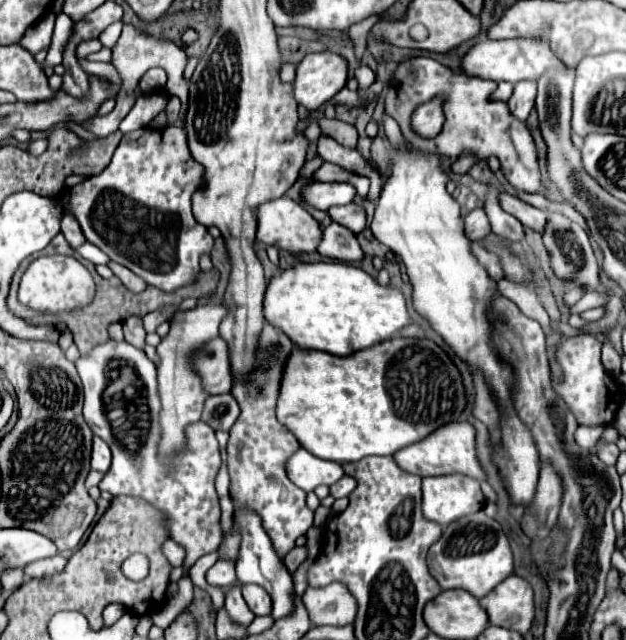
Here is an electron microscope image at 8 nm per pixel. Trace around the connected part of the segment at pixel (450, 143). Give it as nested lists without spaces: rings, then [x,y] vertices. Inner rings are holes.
[[[411,59],[411,61],[401,63],[397,71],[415,71],[411,79],[403,79],[403,83],[413,81],[415,85],[413,85],[413,89],[397,91],[397,95],[393,95],[393,85],[391,85],[391,91],[389,91],[387,103],[385,103],[385,111],[399,123],[403,137],[415,149],[421,149],[425,153],[439,153],[439,155],[445,155],[451,159],[457,159],[465,151],[473,153],[477,159],[487,159],[487,157],[495,155],[501,161],[503,175],[515,189],[527,191],[527,193],[545,193],[541,179],[539,179],[537,151],[535,151],[535,143],[531,139],[529,129],[525,127],[525,123],[517,121],[509,113],[509,107],[505,101],[491,99],[493,91],[497,89],[497,83],[485,81],[485,79],[469,79],[465,75],[455,75],[451,69],[443,67],[441,63],[437,63],[433,59]],[[437,93],[443,93],[447,97],[445,107],[443,107],[447,121],[443,125],[443,131],[435,139],[417,137],[417,133],[411,133],[409,117],[419,103],[423,103],[425,99],[429,99]]]

